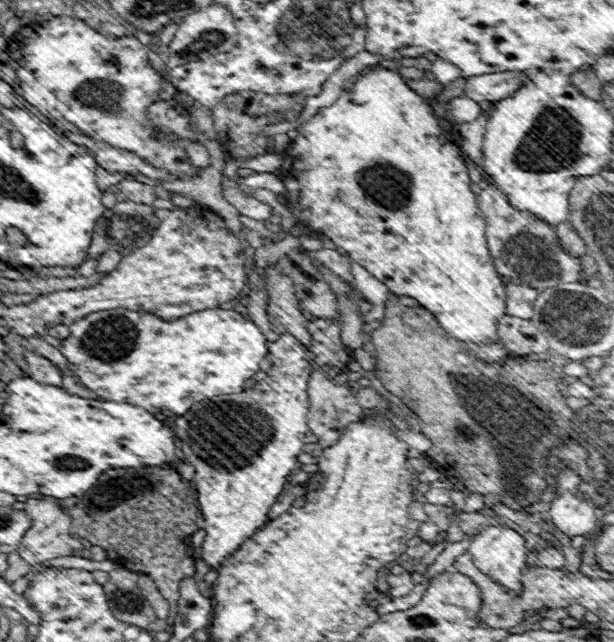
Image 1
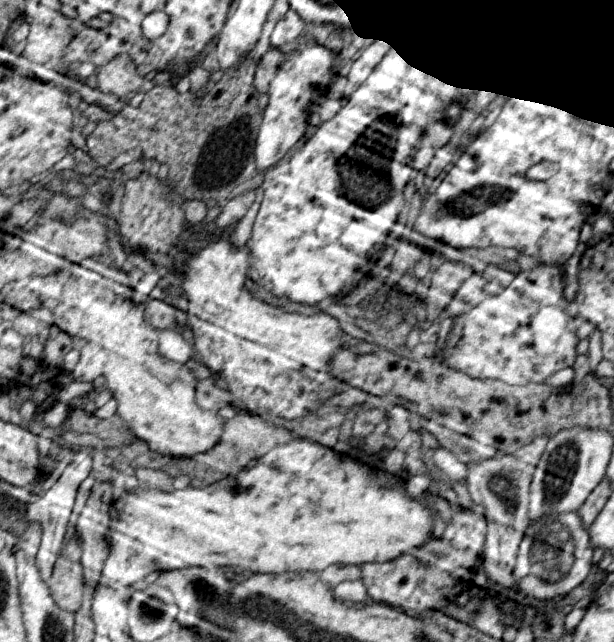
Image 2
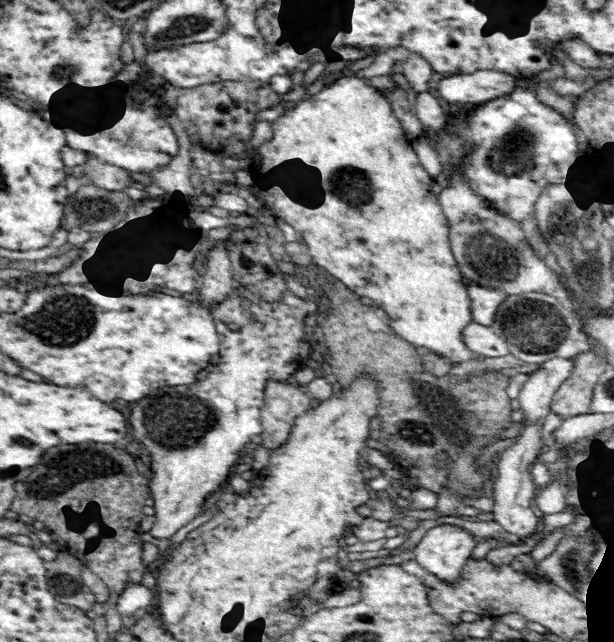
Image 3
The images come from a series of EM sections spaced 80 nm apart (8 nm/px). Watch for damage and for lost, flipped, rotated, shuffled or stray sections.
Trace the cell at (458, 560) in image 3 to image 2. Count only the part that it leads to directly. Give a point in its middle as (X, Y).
(11, 451)

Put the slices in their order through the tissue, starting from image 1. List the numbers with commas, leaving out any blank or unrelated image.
1, 3, 2

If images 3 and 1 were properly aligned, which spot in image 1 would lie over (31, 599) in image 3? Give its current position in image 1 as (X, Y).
(91, 618)

